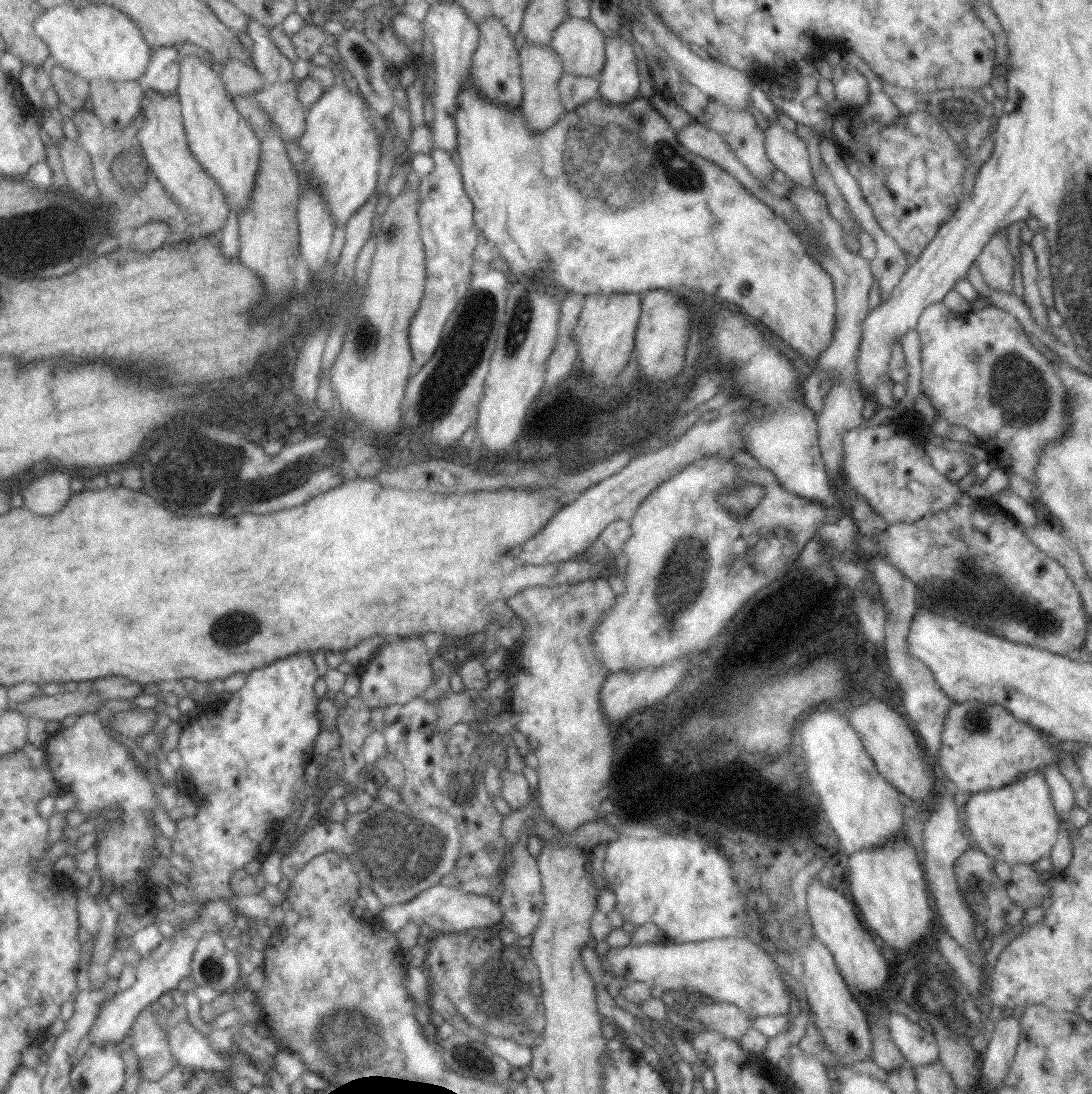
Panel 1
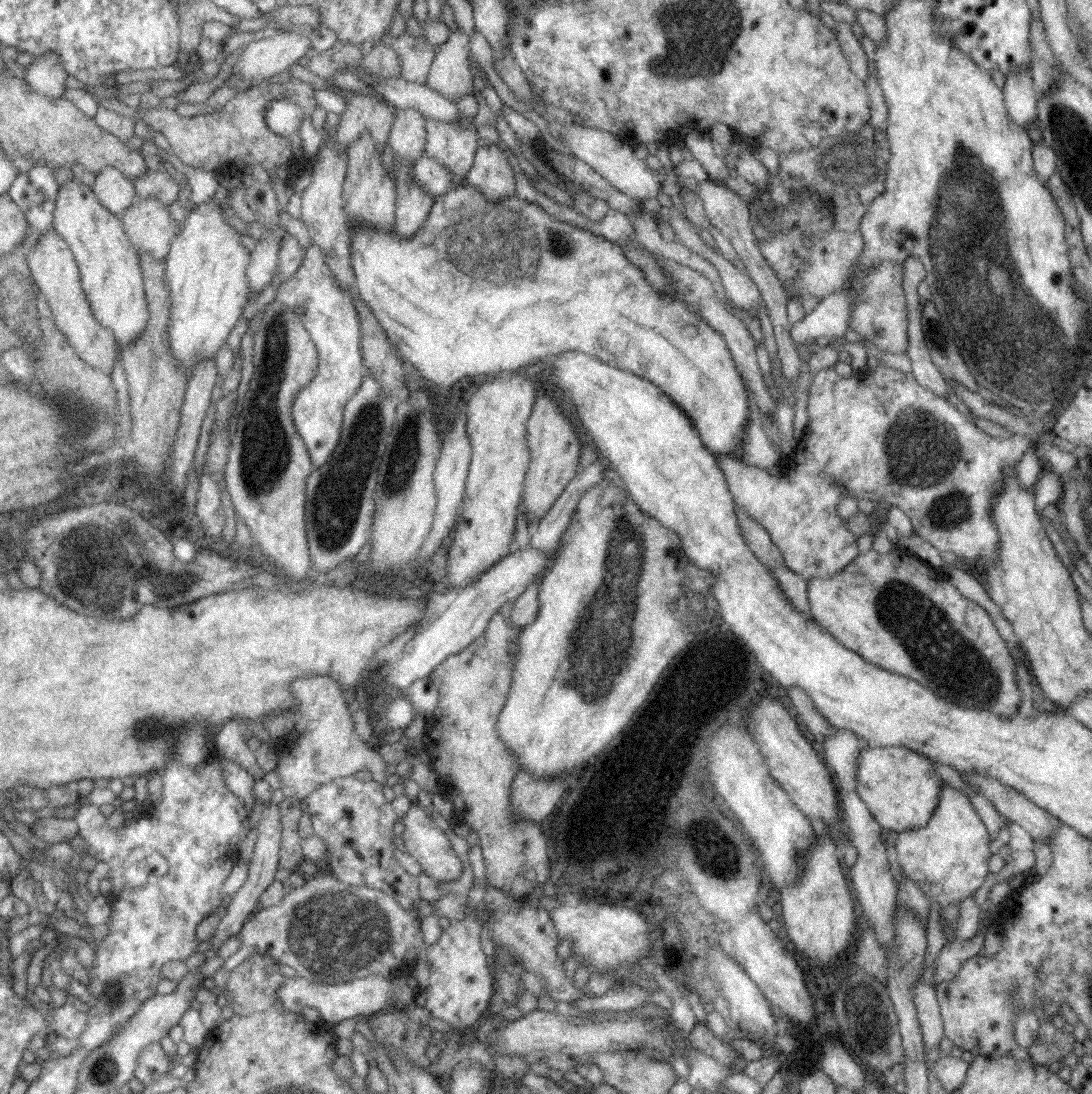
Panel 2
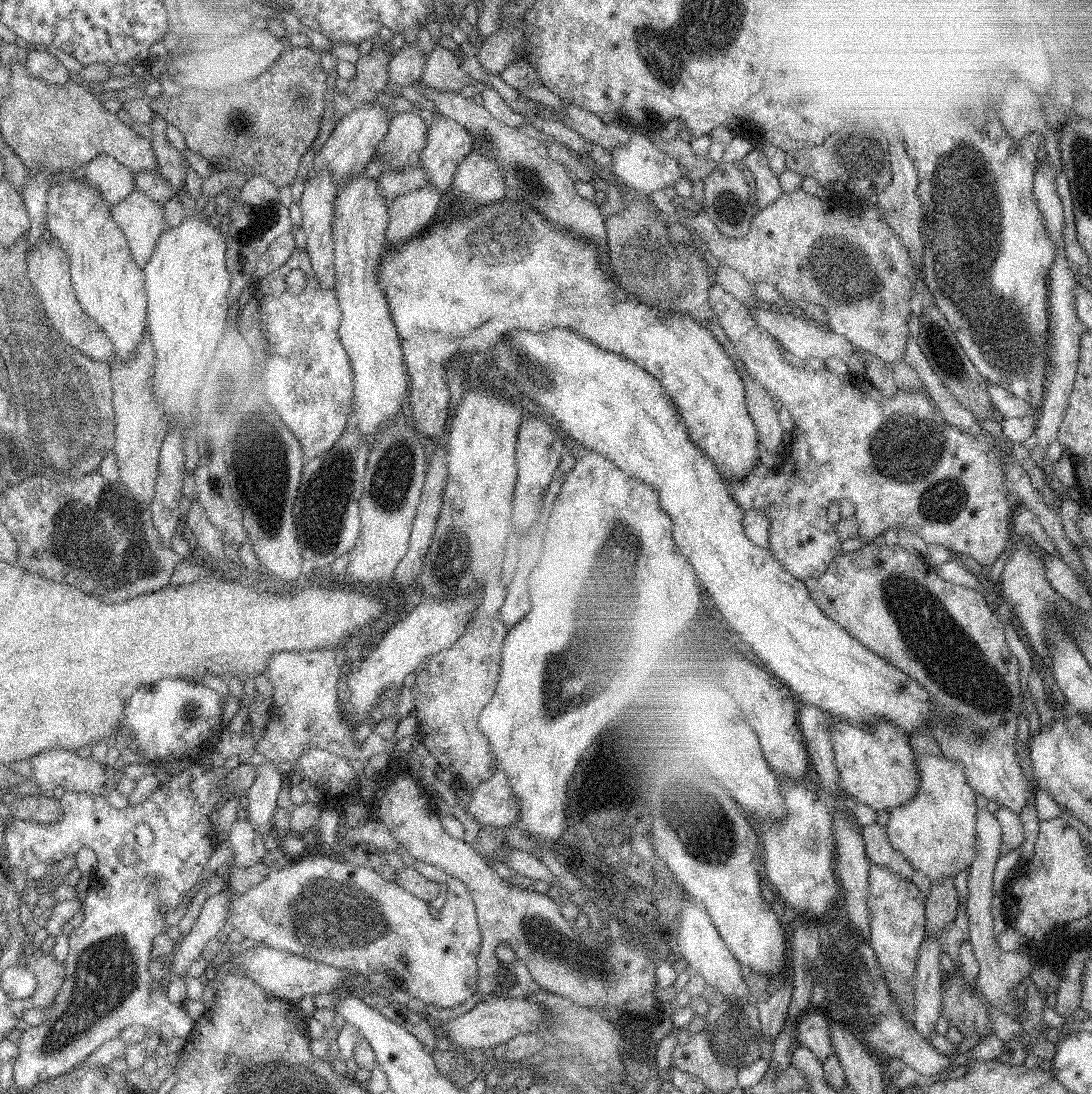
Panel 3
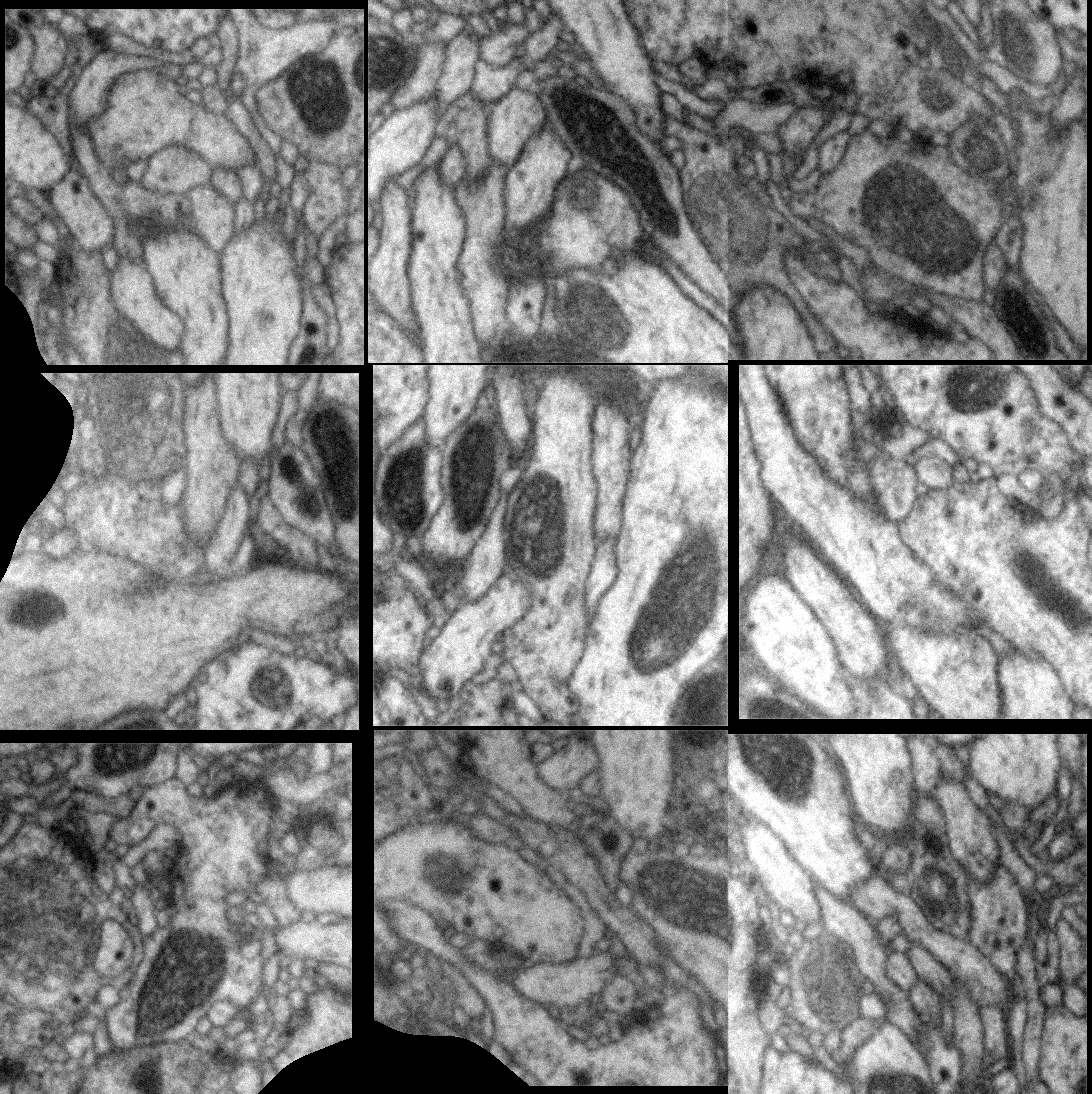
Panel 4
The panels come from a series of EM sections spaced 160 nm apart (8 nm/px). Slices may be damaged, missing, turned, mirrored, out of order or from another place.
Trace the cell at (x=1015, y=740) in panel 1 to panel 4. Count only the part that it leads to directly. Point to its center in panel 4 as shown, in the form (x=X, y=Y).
(x=956, y=673)

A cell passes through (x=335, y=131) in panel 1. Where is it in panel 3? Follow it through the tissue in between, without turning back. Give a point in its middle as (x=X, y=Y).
(x=189, y=288)

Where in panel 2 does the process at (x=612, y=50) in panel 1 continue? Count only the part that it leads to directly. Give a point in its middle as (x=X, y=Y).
(x=491, y=173)

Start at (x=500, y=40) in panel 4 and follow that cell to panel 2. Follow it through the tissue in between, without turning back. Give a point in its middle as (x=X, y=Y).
(x=449, y=75)

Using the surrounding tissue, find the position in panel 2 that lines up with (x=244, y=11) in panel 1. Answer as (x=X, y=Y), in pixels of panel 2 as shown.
(x=123, y=112)

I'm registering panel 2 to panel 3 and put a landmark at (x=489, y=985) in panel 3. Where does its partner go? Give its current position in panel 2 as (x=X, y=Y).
(x=499, y=1000)

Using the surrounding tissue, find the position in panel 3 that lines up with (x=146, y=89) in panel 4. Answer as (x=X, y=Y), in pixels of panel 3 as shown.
(x=70, y=109)

